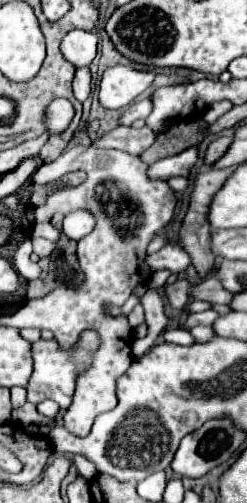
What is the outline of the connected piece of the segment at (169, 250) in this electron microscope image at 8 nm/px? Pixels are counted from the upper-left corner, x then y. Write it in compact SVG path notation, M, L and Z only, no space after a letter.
M164 245L158 253L154 255L148 255L146 263L154 269L154 271L160 271L160 269L170 269L172 273L182 273L188 265L190 265L190 255L180 247L180 245Z

